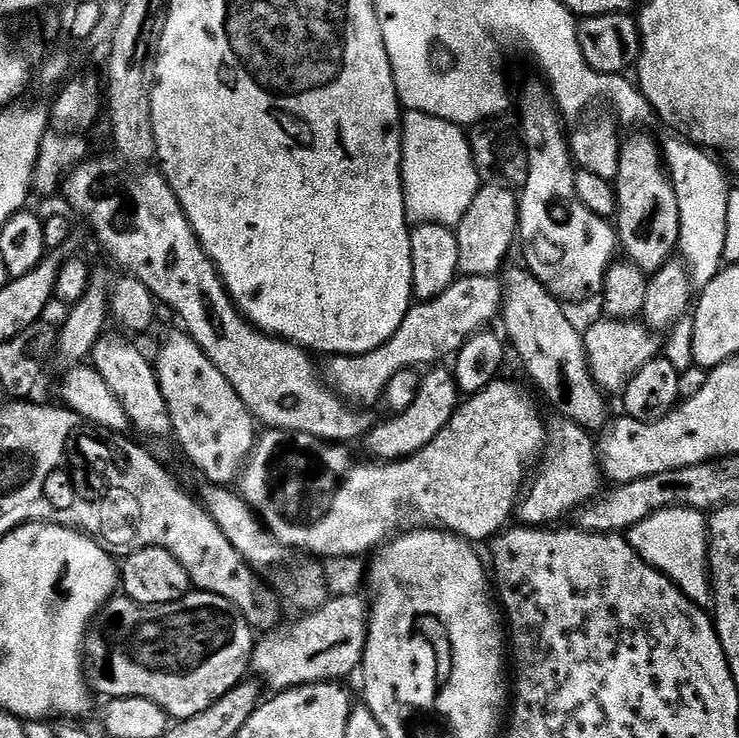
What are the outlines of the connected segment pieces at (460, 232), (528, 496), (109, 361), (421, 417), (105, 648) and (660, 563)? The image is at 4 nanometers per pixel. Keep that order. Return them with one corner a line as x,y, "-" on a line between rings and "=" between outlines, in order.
481,186
474,202
470,202
470,210
466,210
462,222
454,229
458,238
460,272
466,276
496,276
505,267
504,259
512,243
517,243
519,230
520,202
517,193
506,186
=
556,418
556,421
550,424
551,446
552,456
548,454
543,457
544,465
541,466
540,473
531,477
518,504
519,523
530,528
559,525
556,523
563,516
568,516
571,512
572,515
579,513
580,509
595,500
601,491
600,458
593,433
574,422
=
105,334
94,346
90,364
106,382
106,386
114,390
114,398
122,402
122,410
126,410
126,418
133,429
137,428
144,436
172,436
170,410
166,406
166,398
162,398
156,369
149,357
147,360
130,341
115,340
111,334
=
436,366
425,371
421,375
414,402
410,402
408,409
388,418
392,420
385,424
377,423
368,431
367,436
363,437
362,445
364,444
365,450
372,455
369,457
373,461
404,460
407,456
418,454
418,450
430,446
430,442
434,442
434,438
442,434
446,422
450,422
450,418
462,403
462,393
456,384
453,369
444,367
448,366
=
192,590
176,604
159,604
153,608
134,602
129,596
117,594
104,605
103,612
100,613
88,633
84,657
86,683
97,697
104,696
103,698
113,700
118,698
146,698
150,702
158,702
158,706
162,706
162,710
166,710
166,714
173,721
194,718
194,714
202,714
202,710
206,710
211,704
222,699
235,684
241,683
247,677
244,675
249,675
254,647
252,636
254,637
254,629
249,624
248,619
234,605
226,602
226,598
218,598
218,594
=
667,508
629,528
626,539
649,566
657,568
663,576
678,585
694,603
704,606
712,600
705,513
695,512
693,508

